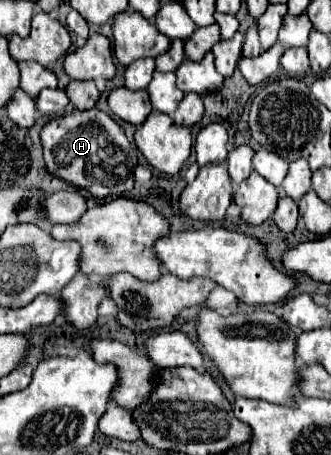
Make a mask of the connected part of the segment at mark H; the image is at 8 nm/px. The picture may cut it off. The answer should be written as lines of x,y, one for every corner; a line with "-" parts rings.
99,109
73,111
65,117
51,119
41,131
45,163
51,175
85,189
93,197
127,195
133,189
133,171
137,167
137,153
121,125

